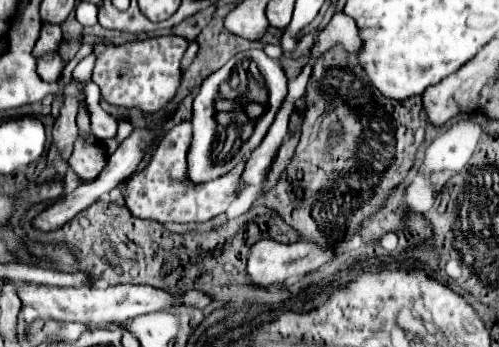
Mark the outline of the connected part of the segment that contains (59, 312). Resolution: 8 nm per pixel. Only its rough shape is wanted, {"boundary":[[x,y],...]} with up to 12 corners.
{"boundary":[[26,286],[18,290],[42,318],[114,322],[174,304],[206,308],[190,290],[152,286]]}

